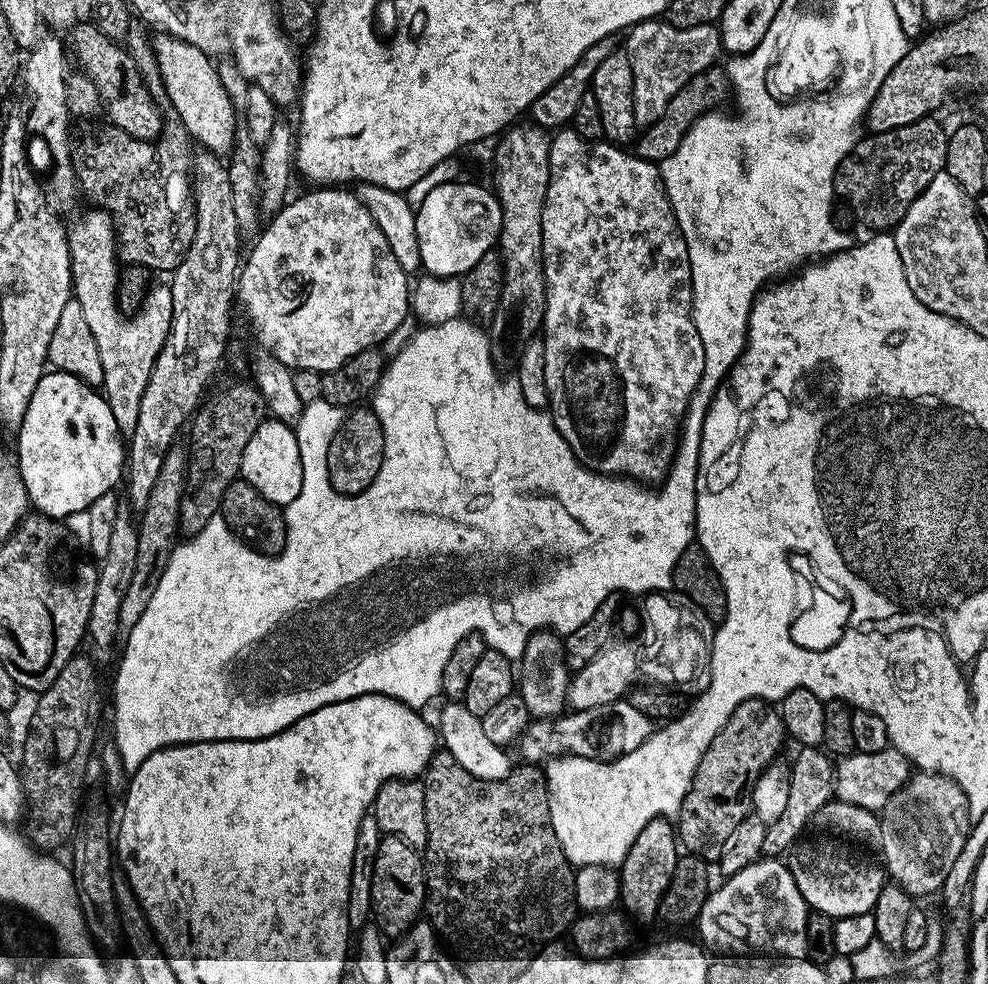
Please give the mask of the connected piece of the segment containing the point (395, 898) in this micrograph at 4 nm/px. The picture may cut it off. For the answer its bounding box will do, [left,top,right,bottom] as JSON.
[371,836,427,939]

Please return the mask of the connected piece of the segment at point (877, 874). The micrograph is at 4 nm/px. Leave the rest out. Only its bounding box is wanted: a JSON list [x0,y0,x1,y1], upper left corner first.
[790,844,886,918]

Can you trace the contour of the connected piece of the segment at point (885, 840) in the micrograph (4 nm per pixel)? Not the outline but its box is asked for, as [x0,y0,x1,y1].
[878,771,970,898]

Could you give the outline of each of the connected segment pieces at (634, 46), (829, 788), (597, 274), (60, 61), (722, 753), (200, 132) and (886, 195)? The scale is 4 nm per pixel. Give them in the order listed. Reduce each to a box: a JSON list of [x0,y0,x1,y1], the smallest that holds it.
[[626,18,722,130],[763,747,836,858],[542,130,704,482],[22,34,71,153],[678,700,786,861],[151,34,236,154],[836,115,947,230]]

